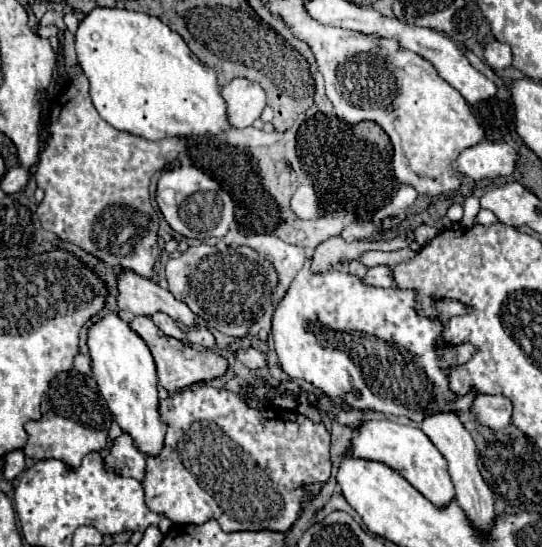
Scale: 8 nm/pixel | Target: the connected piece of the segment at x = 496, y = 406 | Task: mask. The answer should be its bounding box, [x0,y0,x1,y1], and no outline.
[471,395,511,429]

